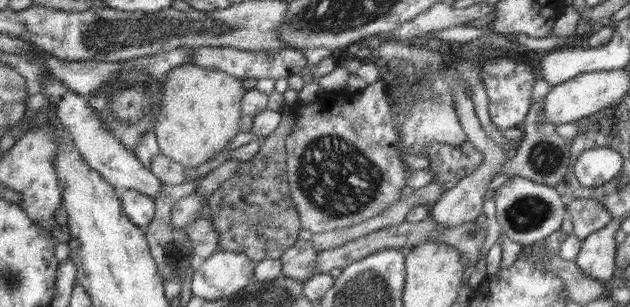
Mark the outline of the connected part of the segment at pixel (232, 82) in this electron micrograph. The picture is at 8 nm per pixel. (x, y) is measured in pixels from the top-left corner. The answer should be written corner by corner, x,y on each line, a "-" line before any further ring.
191,64
170,70
163,79
162,107
154,127
161,154
188,170
200,167
225,149
239,132
245,90
243,80
222,71

